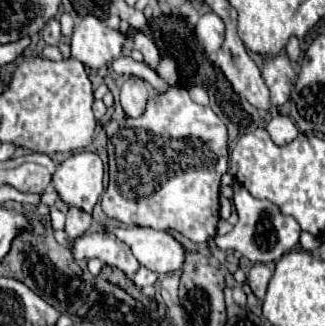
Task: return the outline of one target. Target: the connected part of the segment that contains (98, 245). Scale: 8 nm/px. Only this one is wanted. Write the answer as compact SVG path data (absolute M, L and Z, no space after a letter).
M101 230L101 232L87 232L83 236L79 236L71 246L69 246L71 254L75 260L91 260L91 258L99 258L101 262L115 266L119 270L123 270L129 278L133 278L133 274L139 270L139 262L133 256L131 248L127 244L123 244L121 240L117 240L111 232Z

